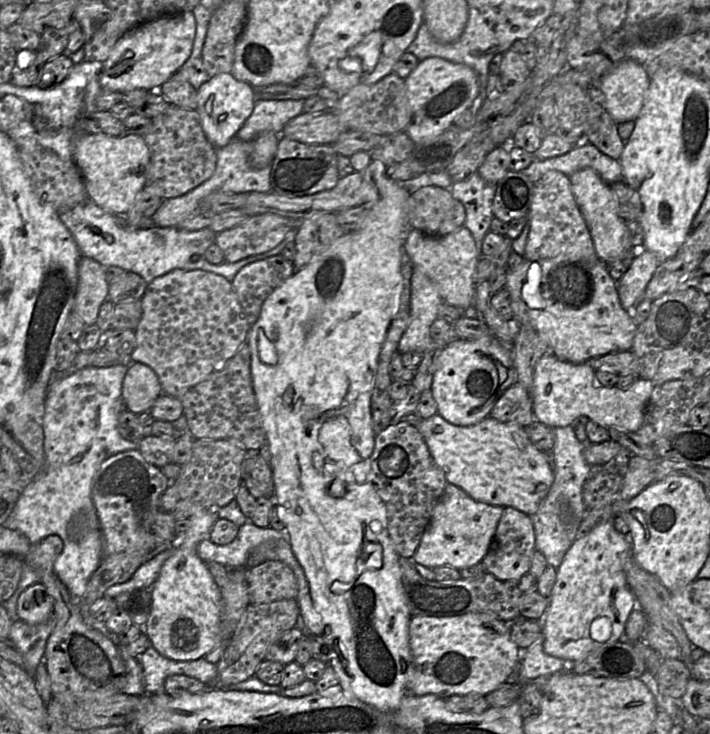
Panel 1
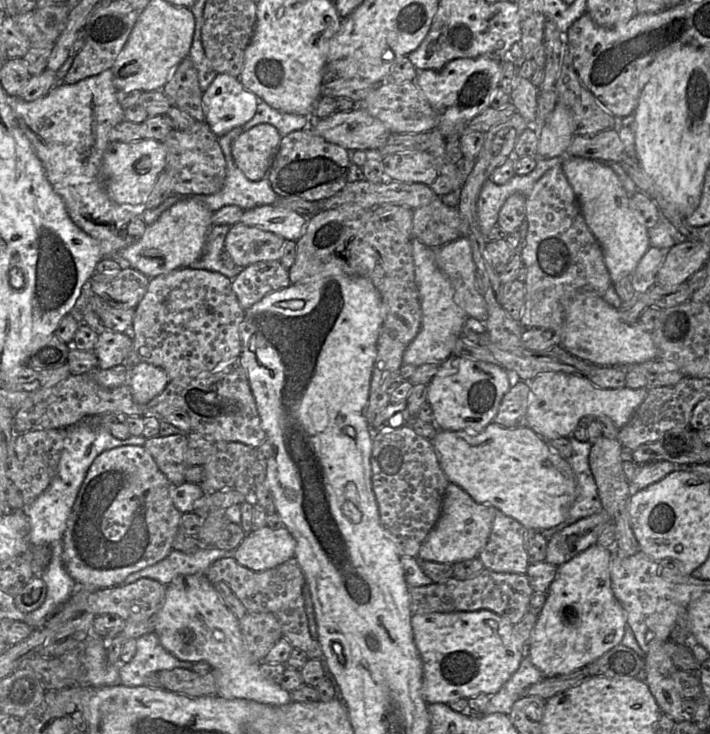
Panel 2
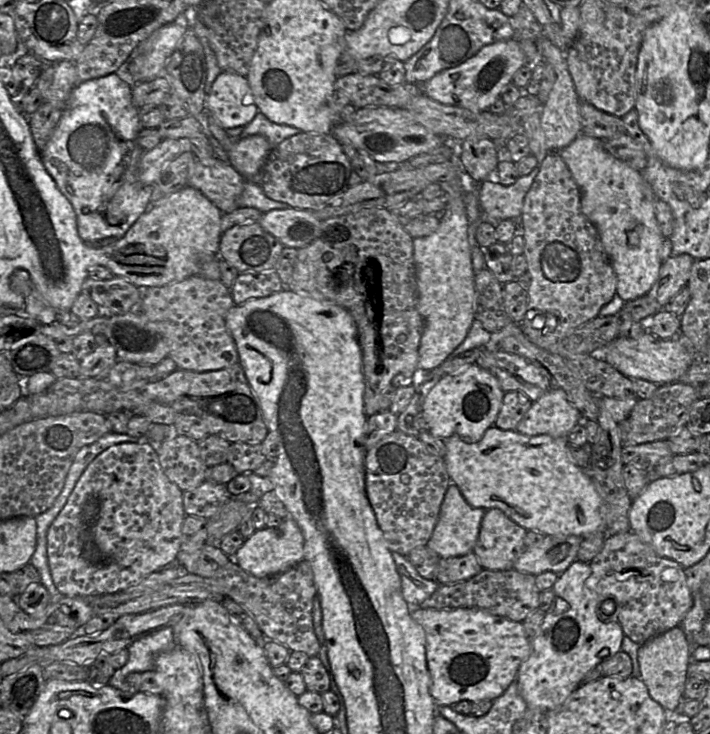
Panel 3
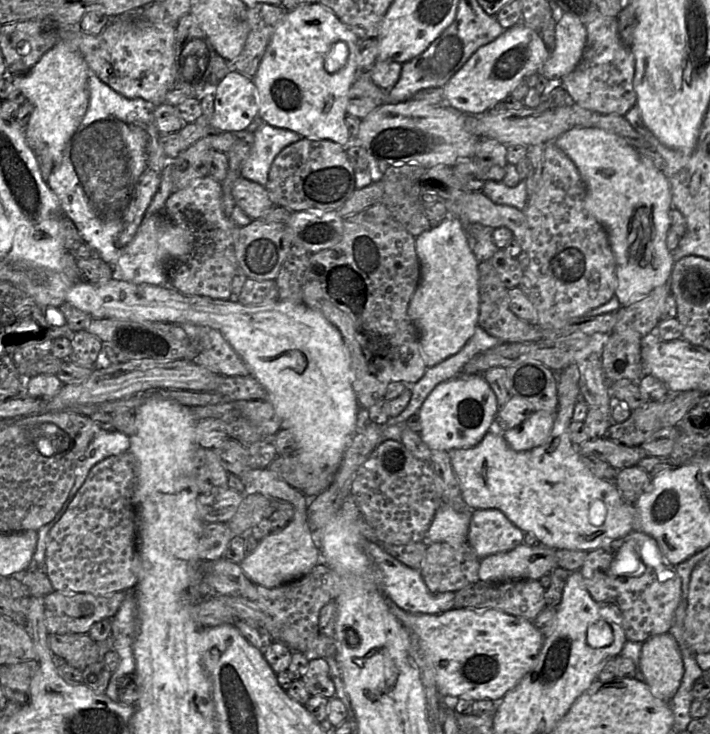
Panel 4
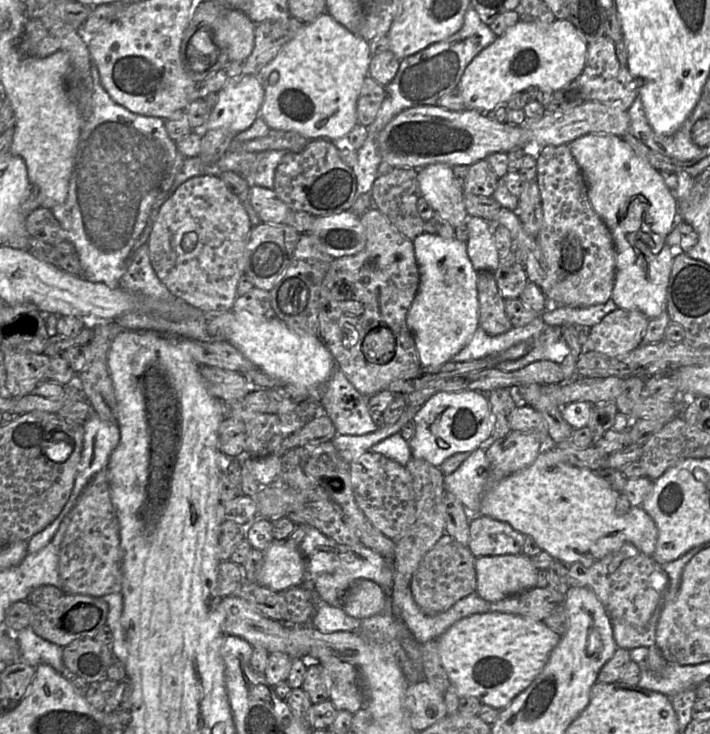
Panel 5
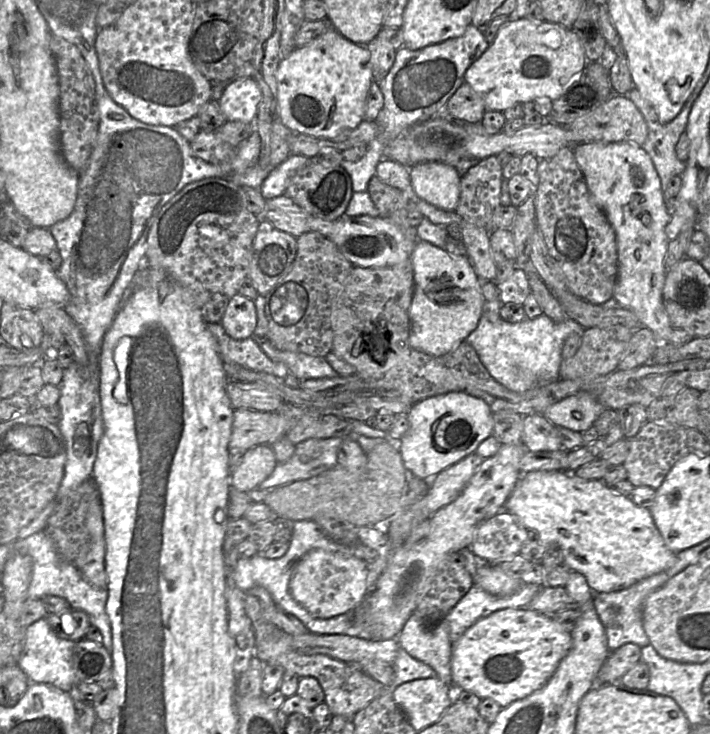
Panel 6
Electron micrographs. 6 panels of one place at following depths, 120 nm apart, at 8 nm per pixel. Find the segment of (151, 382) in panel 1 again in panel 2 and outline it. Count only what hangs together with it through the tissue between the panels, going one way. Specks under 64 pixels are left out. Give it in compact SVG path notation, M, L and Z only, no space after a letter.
M139 362L130 367L127 384L135 402L144 405L159 395L168 382L168 376L162 368Z

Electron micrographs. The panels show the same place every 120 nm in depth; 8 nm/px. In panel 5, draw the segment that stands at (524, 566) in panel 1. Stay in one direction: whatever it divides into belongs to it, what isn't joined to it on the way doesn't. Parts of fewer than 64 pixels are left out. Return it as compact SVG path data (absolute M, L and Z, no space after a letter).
M488 516L469 522L468 548L476 558L522 553L524 540L511 525Z

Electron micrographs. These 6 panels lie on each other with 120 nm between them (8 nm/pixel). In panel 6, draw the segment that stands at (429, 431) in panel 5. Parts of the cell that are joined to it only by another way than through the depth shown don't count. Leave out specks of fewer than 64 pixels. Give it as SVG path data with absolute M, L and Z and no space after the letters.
M448 392L424 398L414 403L406 414L409 429L396 443L404 467L419 478L427 478L459 462L462 458L475 452L479 444L493 434L493 413L482 399L464 392Z

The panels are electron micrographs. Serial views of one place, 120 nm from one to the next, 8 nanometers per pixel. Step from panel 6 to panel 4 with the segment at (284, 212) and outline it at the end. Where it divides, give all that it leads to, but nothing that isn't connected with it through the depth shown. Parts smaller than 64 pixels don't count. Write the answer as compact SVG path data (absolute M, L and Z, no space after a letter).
M243 177L235 182L232 195L236 205L252 220L261 219L265 212L277 206L271 201L266 187Z

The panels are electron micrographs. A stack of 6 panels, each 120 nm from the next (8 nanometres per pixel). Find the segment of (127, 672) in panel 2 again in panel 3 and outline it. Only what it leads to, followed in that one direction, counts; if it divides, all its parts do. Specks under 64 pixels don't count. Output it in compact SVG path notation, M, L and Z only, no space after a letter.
M172 627L153 631L134 641L127 647L129 652L127 663L115 670L108 684L121 691L137 692L138 689L134 689L126 682L127 675L153 671L156 656L172 650L175 646Z

